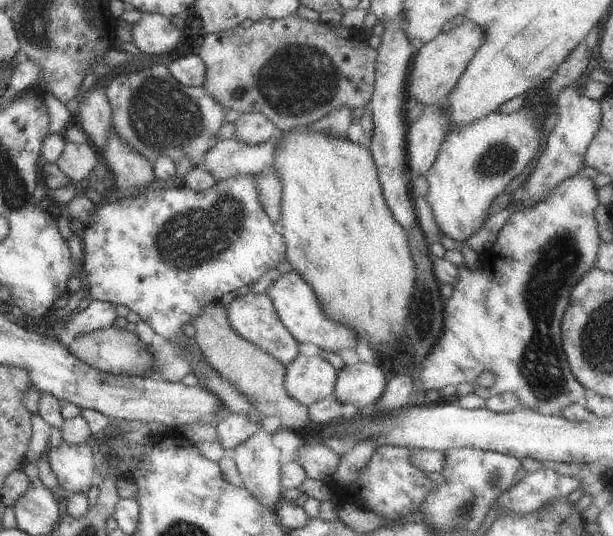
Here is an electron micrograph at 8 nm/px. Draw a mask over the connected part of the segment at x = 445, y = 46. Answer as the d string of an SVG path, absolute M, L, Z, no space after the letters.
M465 20L461 25L453 26L447 33L439 32L438 35L418 50L406 87L409 100L415 99L425 106L432 106L436 102L447 99L463 76L469 63L475 58L477 51L485 40L485 31L481 25Z

